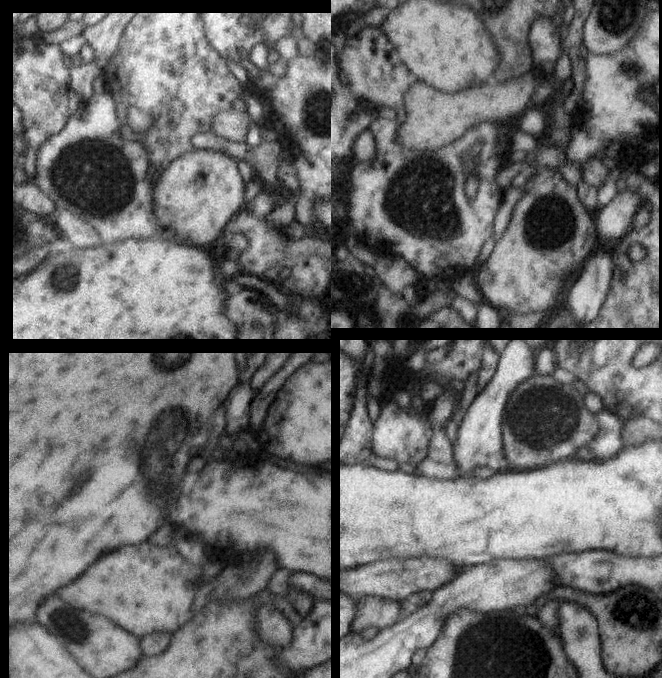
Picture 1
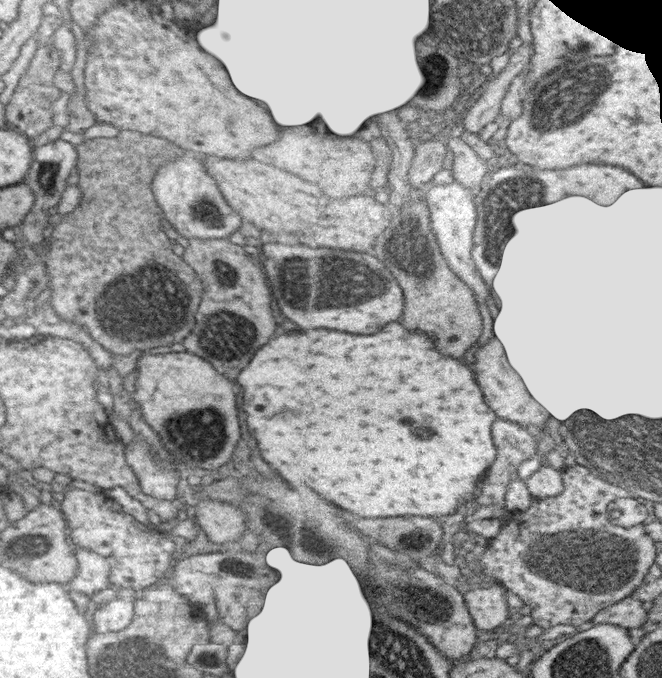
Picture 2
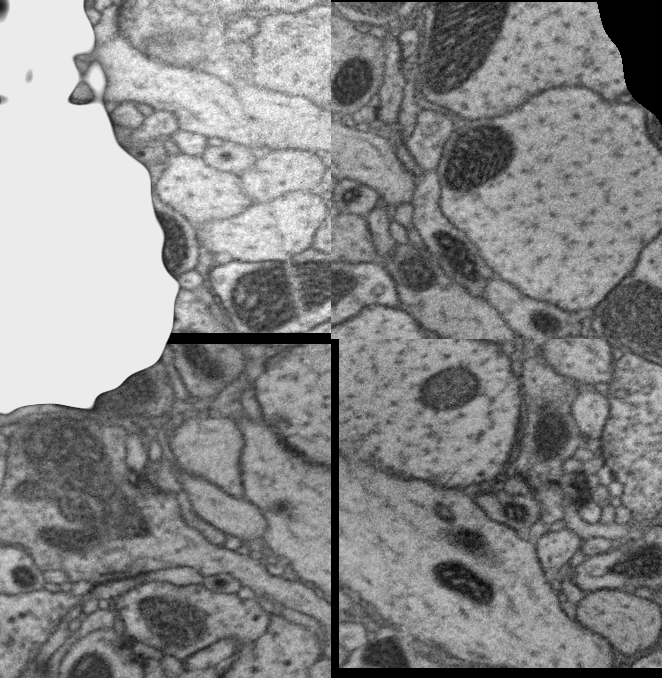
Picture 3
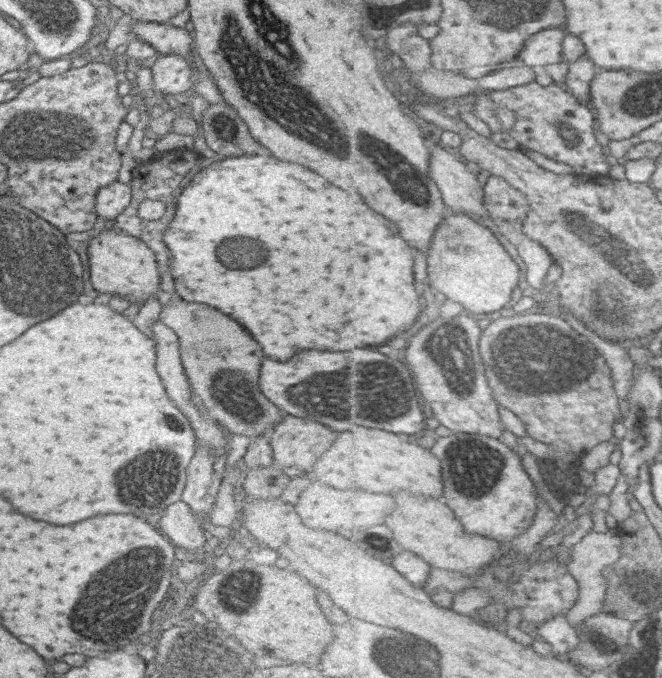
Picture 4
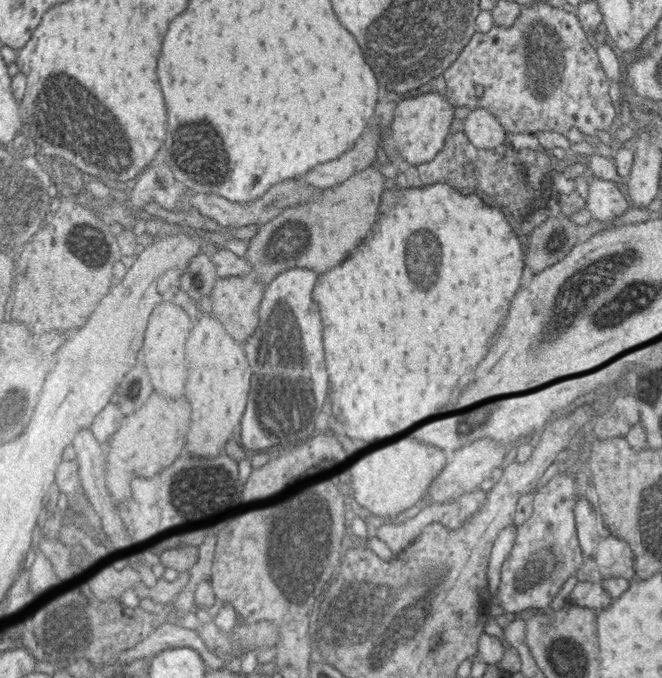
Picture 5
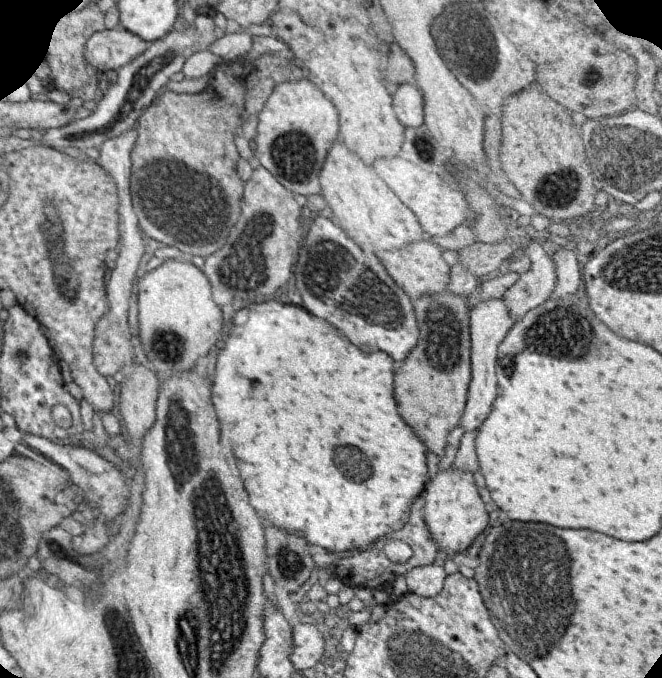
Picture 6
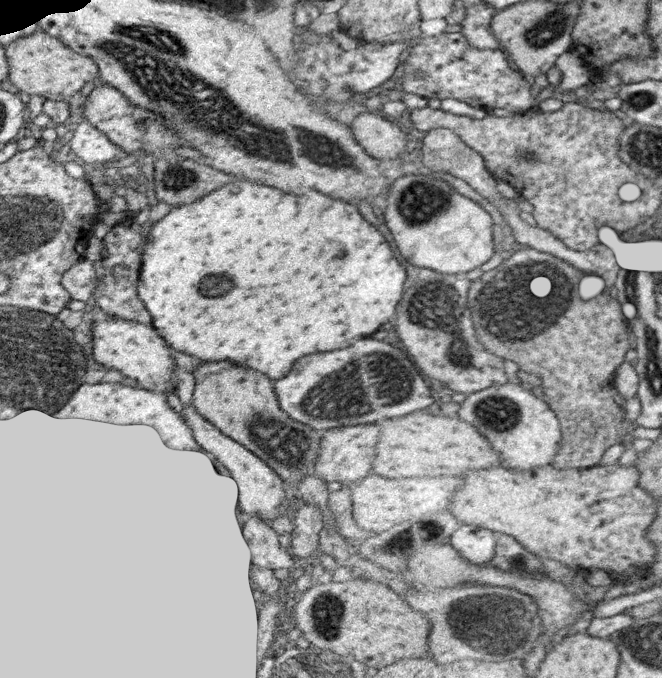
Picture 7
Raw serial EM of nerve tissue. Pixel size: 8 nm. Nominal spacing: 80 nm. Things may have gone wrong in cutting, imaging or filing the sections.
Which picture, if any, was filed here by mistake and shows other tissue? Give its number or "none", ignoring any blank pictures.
1

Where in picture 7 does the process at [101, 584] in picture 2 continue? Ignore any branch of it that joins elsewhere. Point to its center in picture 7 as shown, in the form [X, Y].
[476, 28]

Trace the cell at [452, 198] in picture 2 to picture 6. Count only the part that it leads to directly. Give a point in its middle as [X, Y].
[491, 322]

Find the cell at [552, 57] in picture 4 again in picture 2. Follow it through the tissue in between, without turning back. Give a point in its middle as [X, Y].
[113, 616]

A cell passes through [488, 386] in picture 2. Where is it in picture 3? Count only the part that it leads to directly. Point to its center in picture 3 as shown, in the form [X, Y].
[582, 353]

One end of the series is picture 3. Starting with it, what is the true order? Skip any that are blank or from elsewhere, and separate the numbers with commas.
3, 5, 4, 6, 7, 2

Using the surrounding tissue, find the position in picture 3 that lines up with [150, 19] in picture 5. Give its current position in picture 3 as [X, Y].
[583, 67]

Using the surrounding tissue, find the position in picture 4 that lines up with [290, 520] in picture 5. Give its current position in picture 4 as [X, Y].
[527, 369]

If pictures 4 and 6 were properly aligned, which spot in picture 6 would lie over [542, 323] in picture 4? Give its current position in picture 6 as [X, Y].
[153, 224]

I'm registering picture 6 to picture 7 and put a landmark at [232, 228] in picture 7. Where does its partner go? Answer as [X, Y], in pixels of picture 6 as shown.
[298, 483]

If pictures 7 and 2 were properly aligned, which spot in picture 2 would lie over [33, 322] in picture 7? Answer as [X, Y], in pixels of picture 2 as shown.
[603, 462]

